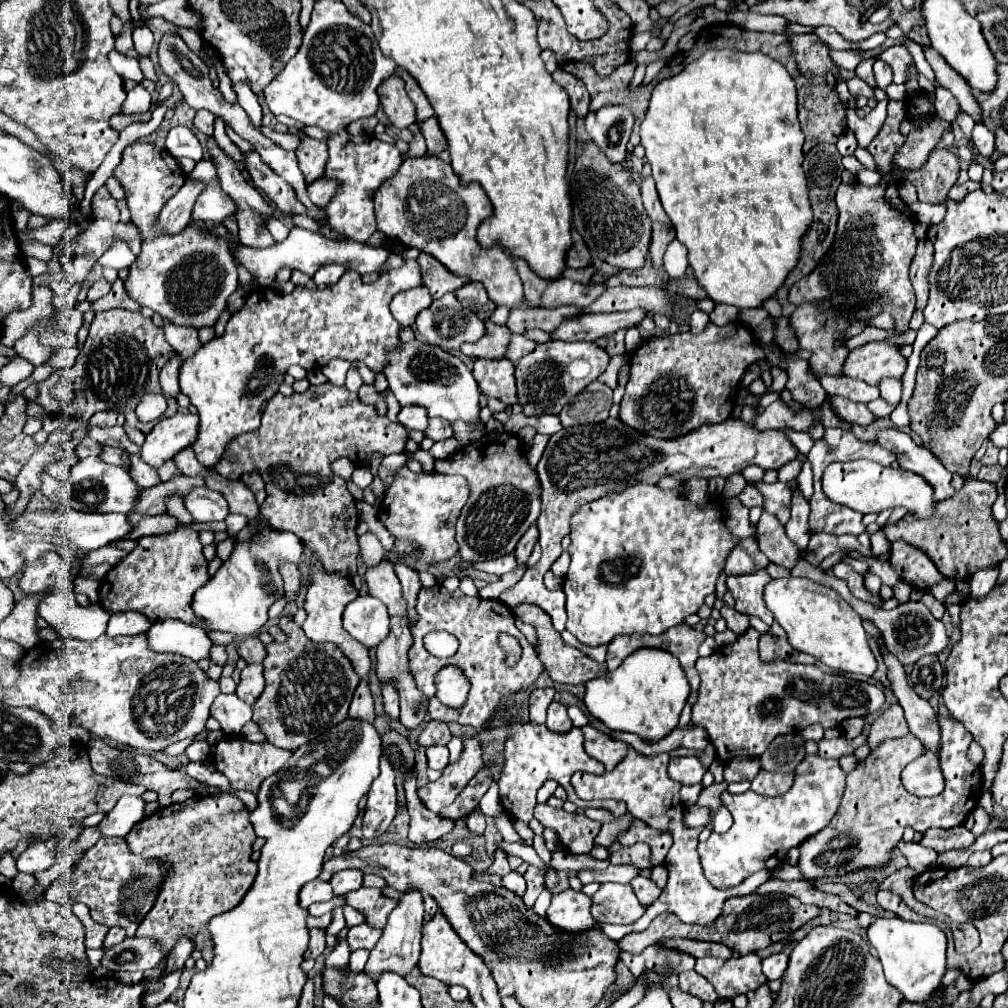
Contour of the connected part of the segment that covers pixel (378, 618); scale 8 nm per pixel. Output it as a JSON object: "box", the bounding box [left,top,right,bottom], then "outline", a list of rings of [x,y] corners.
{"box":[344,596,390,648],"outline":[[[358,596],[344,610],[344,628],[366,648],[376,648],[390,634],[390,616],[376,598]]]}

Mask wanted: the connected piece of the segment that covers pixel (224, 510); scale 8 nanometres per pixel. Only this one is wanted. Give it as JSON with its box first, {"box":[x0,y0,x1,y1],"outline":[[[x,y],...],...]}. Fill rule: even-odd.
{"box":[184,488,230,522],"outline":[[[194,488],[184,498],[184,506],[198,522],[226,520],[226,516],[230,514],[228,502],[222,498],[222,494],[210,488]]]}

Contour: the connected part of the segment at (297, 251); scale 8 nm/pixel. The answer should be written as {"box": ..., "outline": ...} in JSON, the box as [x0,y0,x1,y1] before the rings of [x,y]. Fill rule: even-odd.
{"box":[232,228,390,288],"outline":[[[294,228],[294,230],[290,230],[290,234],[288,234],[288,238],[284,242],[276,242],[270,248],[260,250],[260,248],[248,248],[248,246],[240,244],[240,246],[232,248],[232,254],[254,276],[258,276],[262,288],[268,288],[268,286],[272,286],[272,282],[276,278],[276,272],[282,266],[290,266],[292,270],[300,270],[310,278],[314,276],[314,272],[320,266],[334,264],[334,262],[344,264],[350,270],[356,270],[358,274],[372,274],[372,272],[378,274],[390,252],[386,248],[372,248],[372,246],[366,246],[366,244],[360,244],[360,242],[350,242],[350,240],[344,240],[344,242],[342,240],[332,240],[332,238],[322,236],[320,232],[312,232],[312,230],[306,230],[306,228]]]}

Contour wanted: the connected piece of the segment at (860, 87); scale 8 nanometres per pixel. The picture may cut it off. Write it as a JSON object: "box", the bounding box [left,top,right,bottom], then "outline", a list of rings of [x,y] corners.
{"box":[846,76,874,98],"outline":[[[858,76],[846,80],[846,84],[848,84],[848,90],[850,90],[852,96],[858,96],[858,94],[862,94],[862,96],[866,96],[866,98],[874,96],[874,90],[872,90],[864,80],[860,80]]]}

